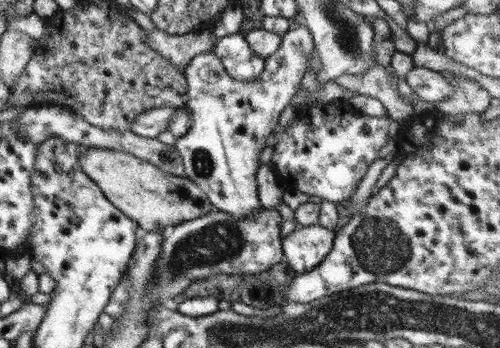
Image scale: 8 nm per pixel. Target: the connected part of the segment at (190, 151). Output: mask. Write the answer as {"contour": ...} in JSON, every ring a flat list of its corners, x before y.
{"contour":[[303,26,288,29,281,40,278,49,265,58,264,69,257,77,248,82,232,79,223,71,220,61,212,53,200,53,190,59,183,76,186,82,185,108,189,111,188,131,175,139,174,150,181,157,184,175,191,179,204,193,208,202,217,210,229,213,235,219,250,219,260,210,257,199,255,173,258,155,265,147,268,135,277,126,279,113,288,105,288,101,298,91,301,77,307,71,308,59,312,55,313,39,310,32]]}

